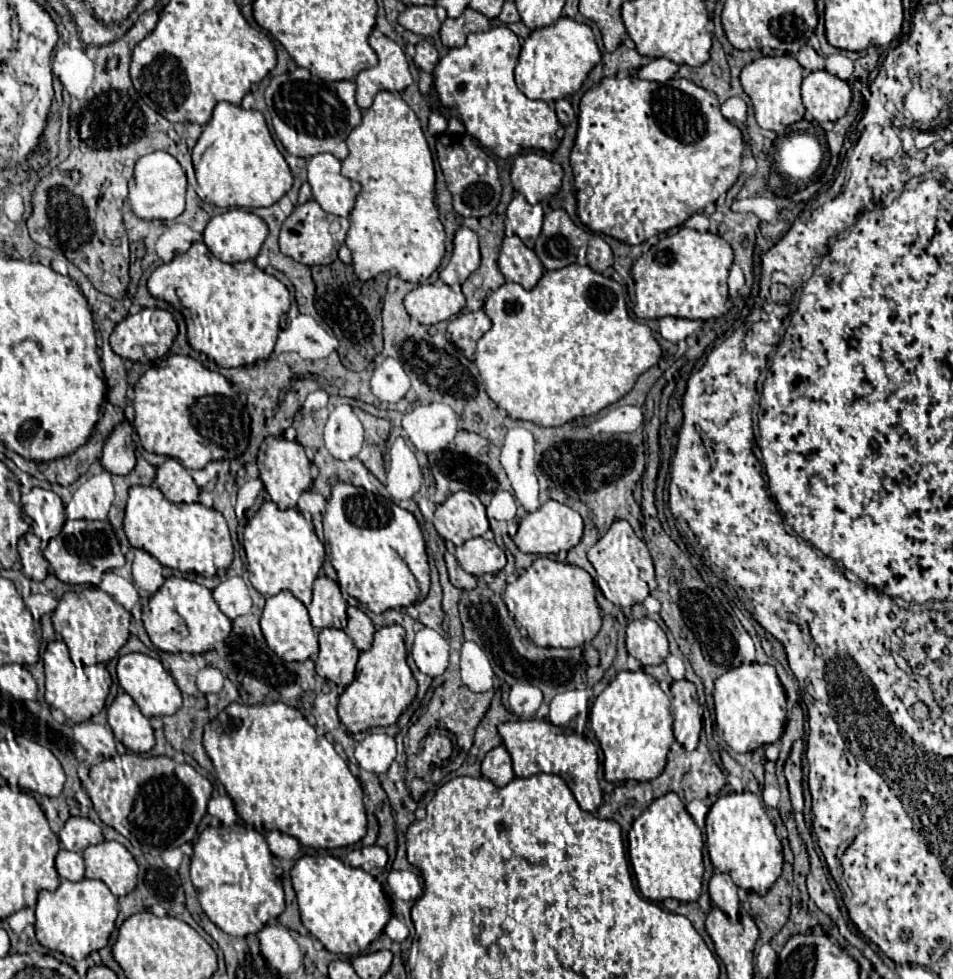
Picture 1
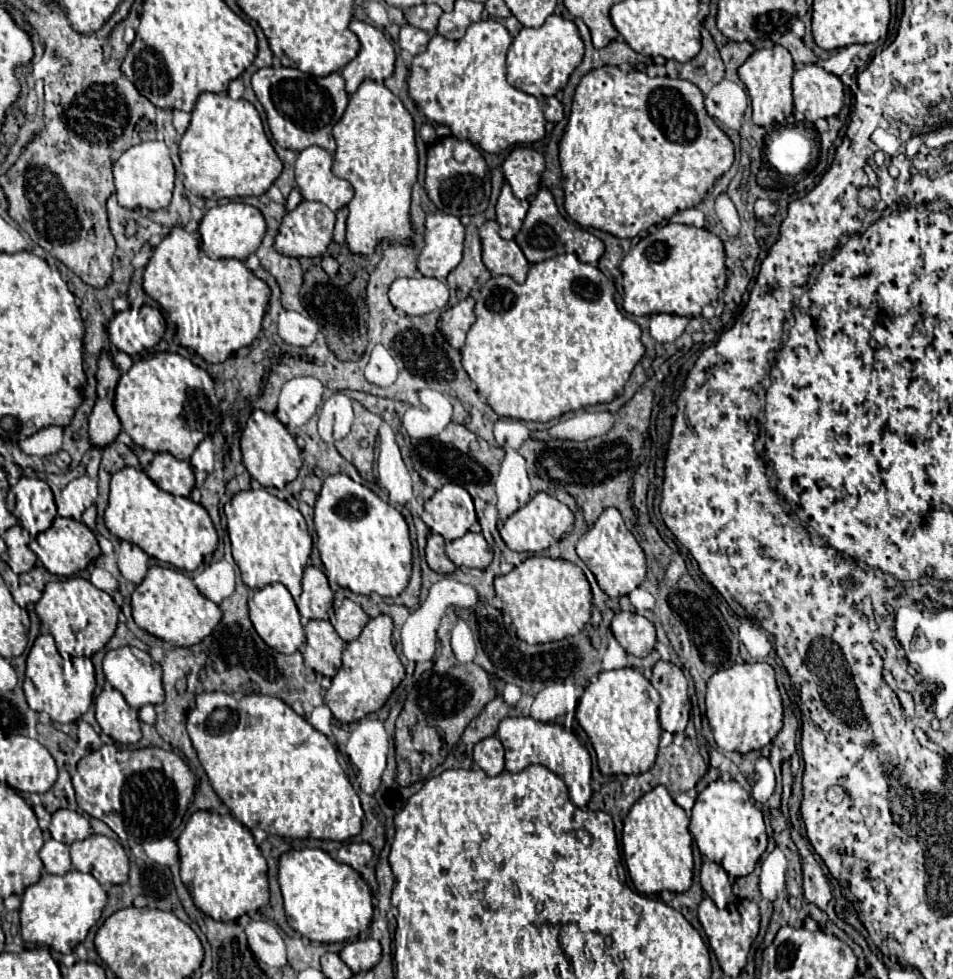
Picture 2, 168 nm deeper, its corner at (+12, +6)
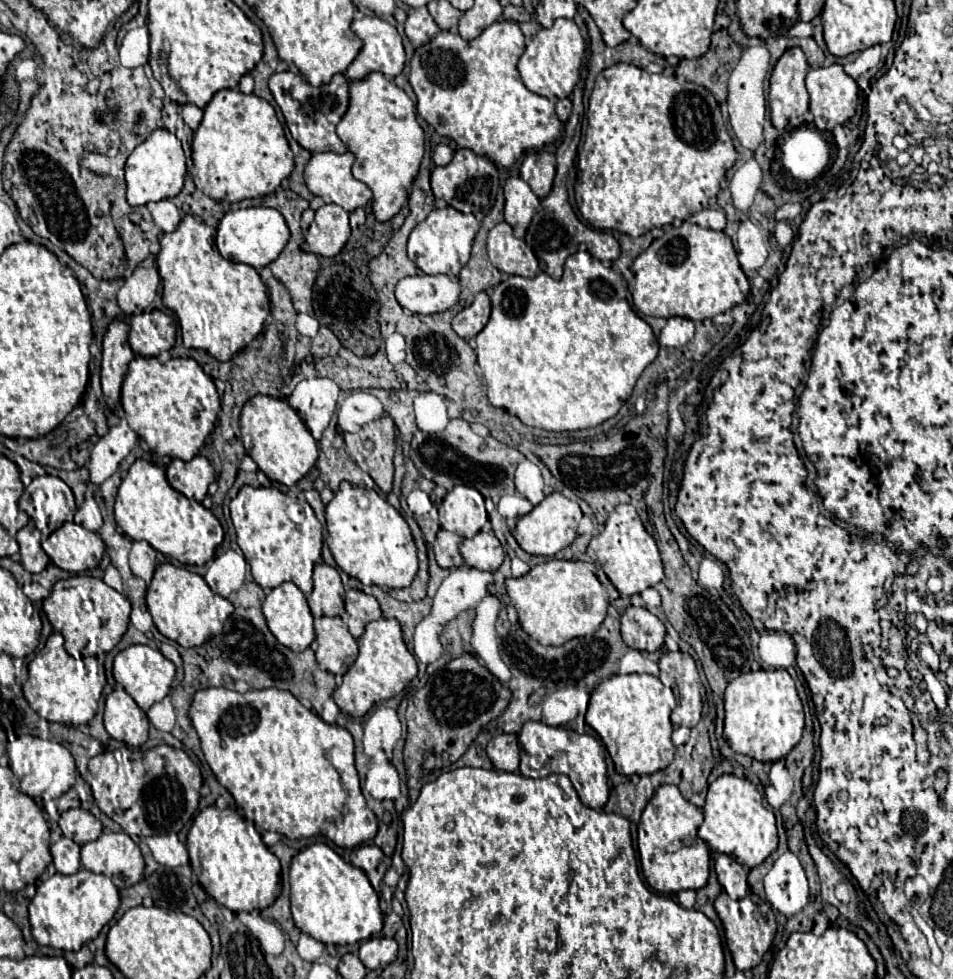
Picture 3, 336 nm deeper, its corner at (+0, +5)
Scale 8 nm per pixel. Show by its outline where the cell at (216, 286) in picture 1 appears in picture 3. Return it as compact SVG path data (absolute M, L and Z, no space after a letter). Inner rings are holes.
M186 215L176 231L160 239L162 249L156 255L156 263L164 287L164 305L176 313L184 345L204 349L224 363L262 333L270 315L270 299L254 267L228 261L216 251L215 235L215 228Z

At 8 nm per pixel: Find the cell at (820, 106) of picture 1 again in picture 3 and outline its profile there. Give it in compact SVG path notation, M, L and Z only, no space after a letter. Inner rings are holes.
M842 65L810 69L805 83L810 93L810 113L814 115L814 123L820 131L832 131L836 125L846 123L854 115L856 101L858 101L858 85L850 75L844 73Z

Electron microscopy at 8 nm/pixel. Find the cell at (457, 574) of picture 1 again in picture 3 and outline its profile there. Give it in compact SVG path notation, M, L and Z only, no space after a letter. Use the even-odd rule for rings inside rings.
M440 529L438 535L436 535L436 541L434 541L434 555L436 555L436 563L440 567L462 567L464 561L462 561L462 555L458 551L458 543L462 539L456 535L456 533L450 533L450 531L444 531Z

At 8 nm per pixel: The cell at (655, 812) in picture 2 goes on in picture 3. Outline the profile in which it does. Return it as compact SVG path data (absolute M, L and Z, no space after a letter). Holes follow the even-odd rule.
M662 785L642 811L638 825L638 853L646 883L664 895L684 889L702 889L710 875L710 851L698 837L702 811L686 801L676 785Z

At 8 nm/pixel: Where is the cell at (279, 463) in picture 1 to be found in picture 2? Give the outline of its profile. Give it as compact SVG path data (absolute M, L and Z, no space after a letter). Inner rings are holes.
M254 410L246 420L244 432L240 436L240 448L246 470L264 488L284 488L288 482L292 482L298 476L298 470L302 466L300 448L294 436L274 414L266 414L264 410Z

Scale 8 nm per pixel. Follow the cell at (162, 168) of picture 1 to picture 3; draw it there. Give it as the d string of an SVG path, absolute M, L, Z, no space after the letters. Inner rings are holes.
M158 129L148 135L144 143L140 143L126 161L126 187L128 187L128 203L134 207L148 205L162 199L172 199L182 191L186 179L186 163L184 151L176 135L166 129Z

